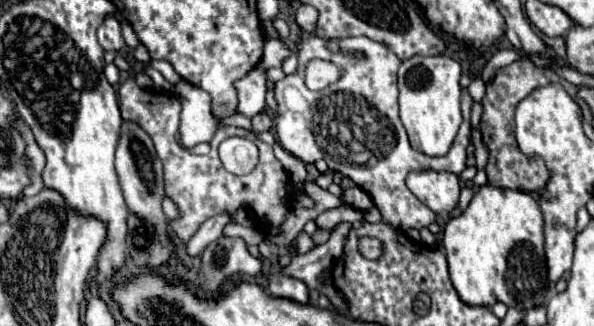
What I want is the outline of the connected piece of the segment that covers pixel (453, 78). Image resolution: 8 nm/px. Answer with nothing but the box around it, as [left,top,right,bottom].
[398,57,460,155]

